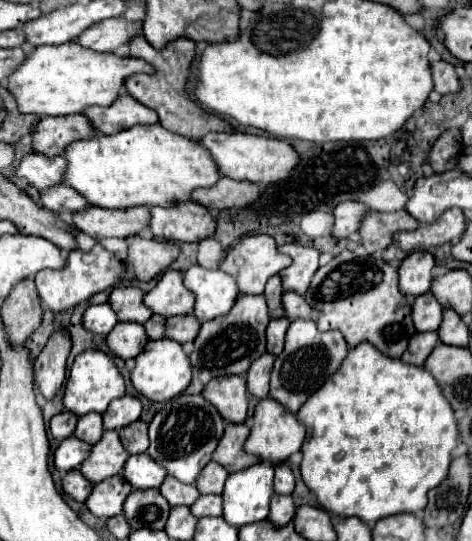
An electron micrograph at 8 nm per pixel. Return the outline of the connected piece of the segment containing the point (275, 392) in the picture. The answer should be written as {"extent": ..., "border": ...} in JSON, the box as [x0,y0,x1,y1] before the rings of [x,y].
{"extent":[269,320,349,414],"border":[[[295,320],[291,322],[285,336],[285,350],[277,356],[273,372],[271,372],[271,392],[269,396],[283,404],[293,414],[303,406],[303,402],[323,386],[323,382],[339,368],[349,348],[343,340],[343,334],[319,332],[313,320]]]}

